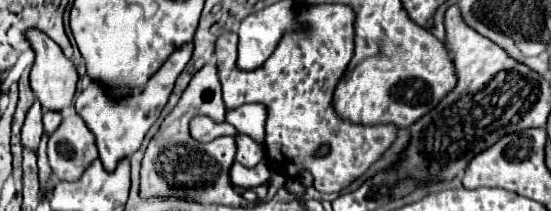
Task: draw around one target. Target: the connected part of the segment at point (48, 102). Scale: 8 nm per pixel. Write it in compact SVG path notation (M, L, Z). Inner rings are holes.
M28 29L24 33L24 37L28 39L30 47L34 49L36 53L36 59L34 59L34 67L30 71L30 87L34 91L34 95L38 97L38 101L42 103L44 109L54 109L54 111L60 111L64 107L68 107L72 103L72 95L74 95L74 89L76 89L76 81L78 81L78 73L72 65L70 59L64 57L62 49L52 43L44 33L40 33L38 29Z

